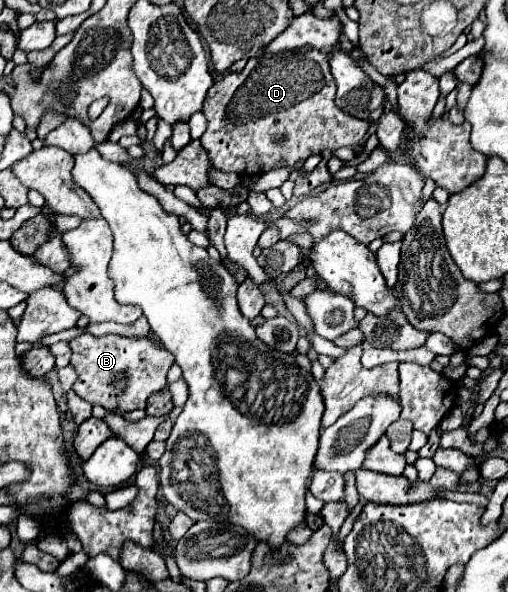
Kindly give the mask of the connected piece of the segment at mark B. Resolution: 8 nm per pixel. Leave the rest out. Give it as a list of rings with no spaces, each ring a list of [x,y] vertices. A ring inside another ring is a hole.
[[[81,333],[69,341],[71,365],[77,371],[77,381],[73,391],[85,401],[99,403],[105,409],[145,409],[147,397],[167,387],[167,371],[173,365],[173,355],[151,337],[121,337],[105,335],[95,337],[91,333]]]

